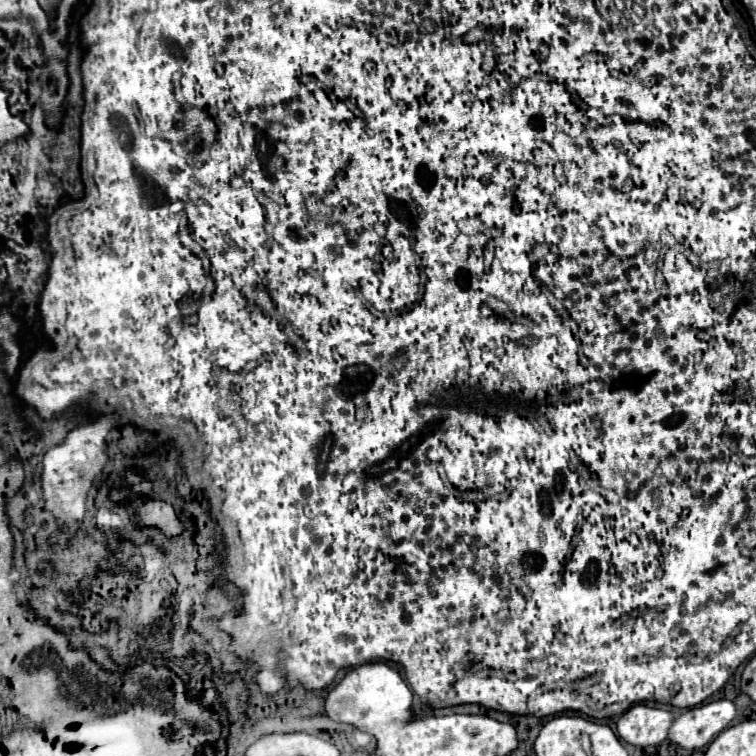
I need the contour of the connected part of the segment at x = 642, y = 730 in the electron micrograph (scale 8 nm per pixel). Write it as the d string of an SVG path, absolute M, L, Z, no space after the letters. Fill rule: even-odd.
M634 705L618 719L616 729L622 741L636 747L648 747L662 743L670 725L672 717L668 711L648 705Z

